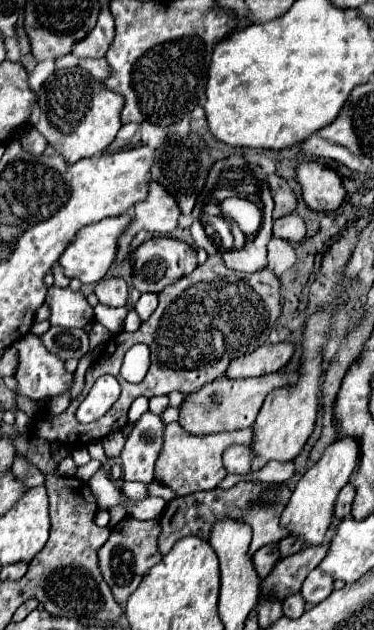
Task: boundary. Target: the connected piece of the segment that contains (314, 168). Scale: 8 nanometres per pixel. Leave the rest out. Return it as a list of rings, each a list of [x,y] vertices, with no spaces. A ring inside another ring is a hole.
[[[318,161],[300,163],[296,179],[302,185],[302,197],[310,209],[334,211],[346,197],[340,175]]]

